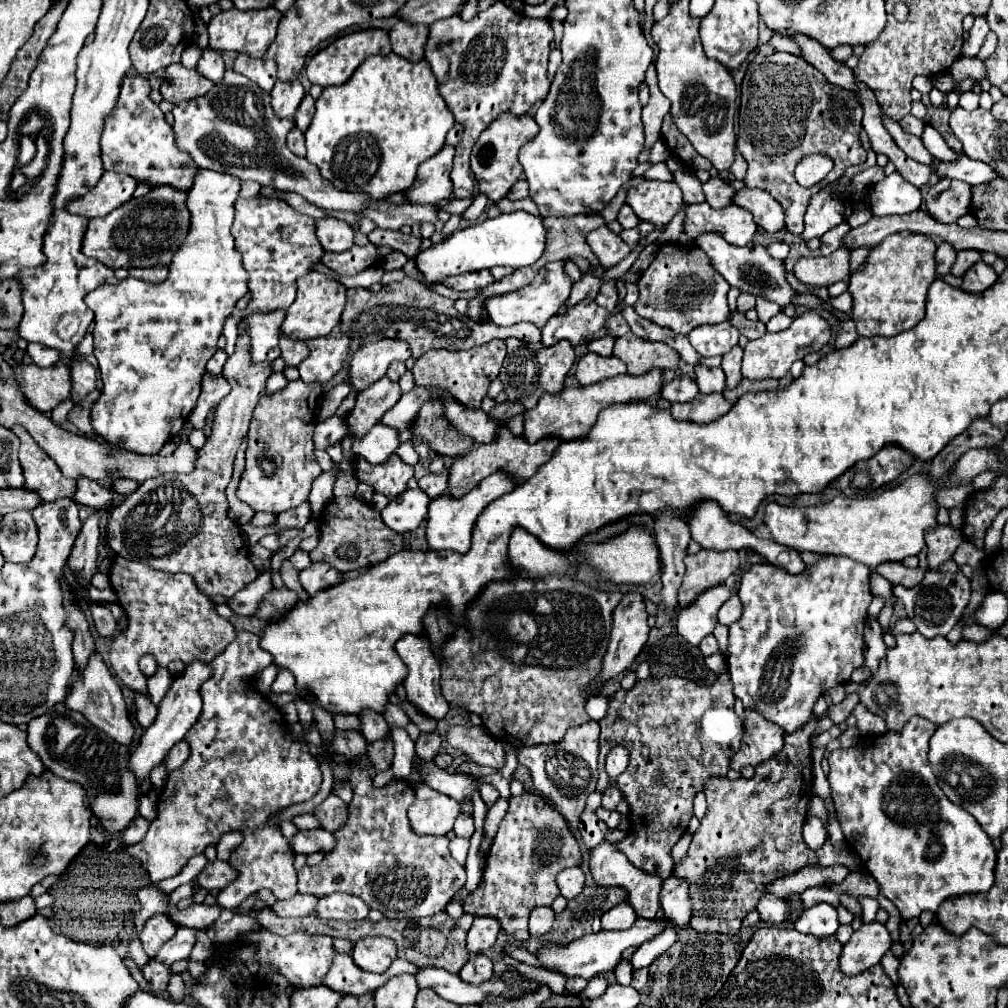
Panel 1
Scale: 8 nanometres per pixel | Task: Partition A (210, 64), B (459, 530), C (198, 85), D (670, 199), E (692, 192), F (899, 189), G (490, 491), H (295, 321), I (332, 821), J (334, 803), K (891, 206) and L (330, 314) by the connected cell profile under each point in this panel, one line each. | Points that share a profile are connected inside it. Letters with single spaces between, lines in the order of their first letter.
A
B G
C
D
E
F K
H L
I J

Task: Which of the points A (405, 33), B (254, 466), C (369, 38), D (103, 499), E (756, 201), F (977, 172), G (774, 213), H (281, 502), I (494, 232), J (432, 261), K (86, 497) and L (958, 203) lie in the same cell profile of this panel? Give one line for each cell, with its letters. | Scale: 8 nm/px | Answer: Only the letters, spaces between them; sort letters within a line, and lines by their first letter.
A
B H
C
D K
E G
F
I J
L

